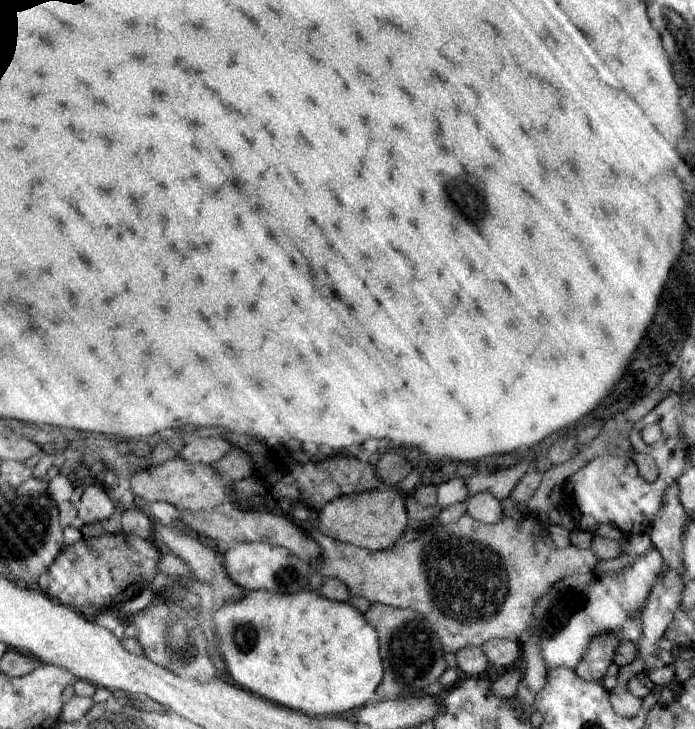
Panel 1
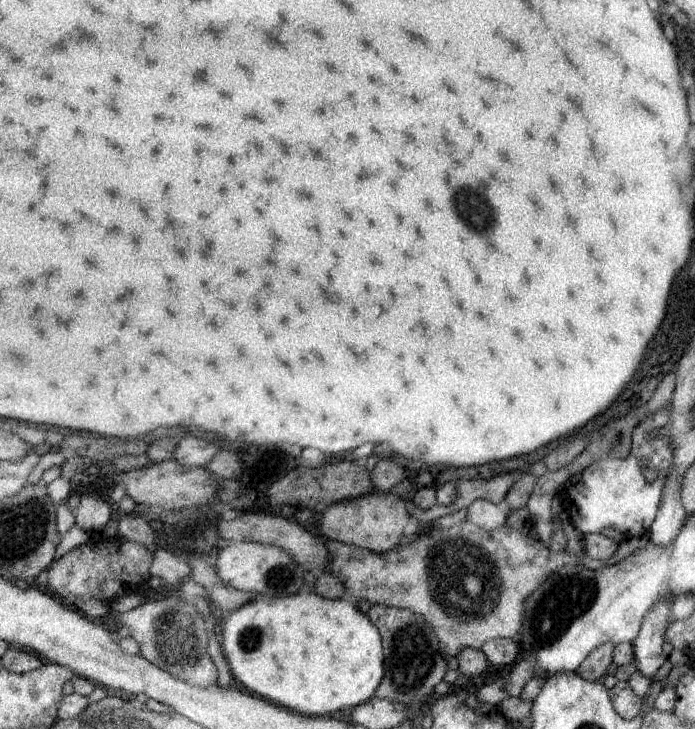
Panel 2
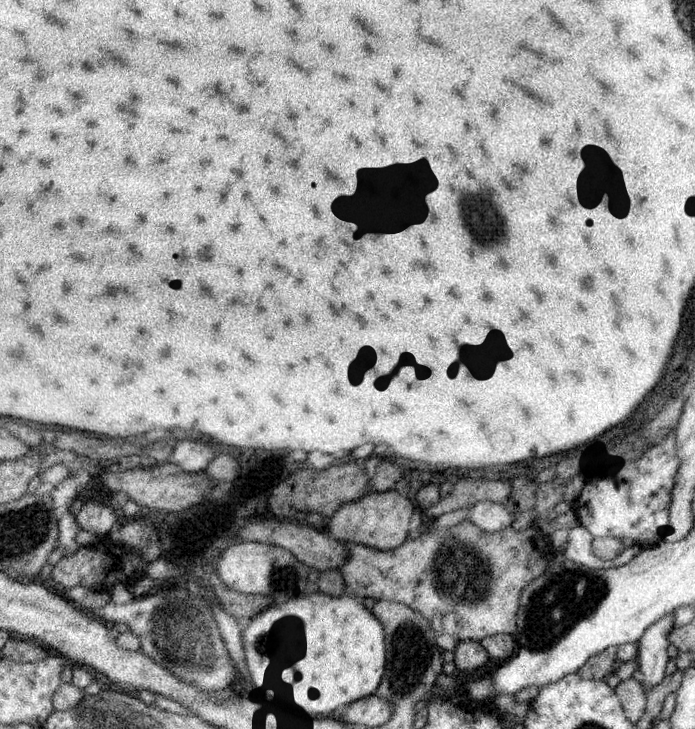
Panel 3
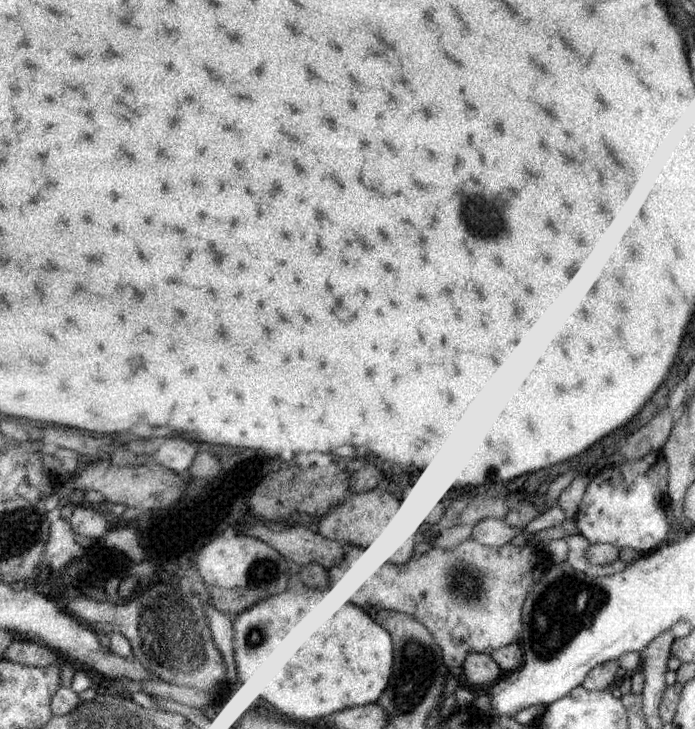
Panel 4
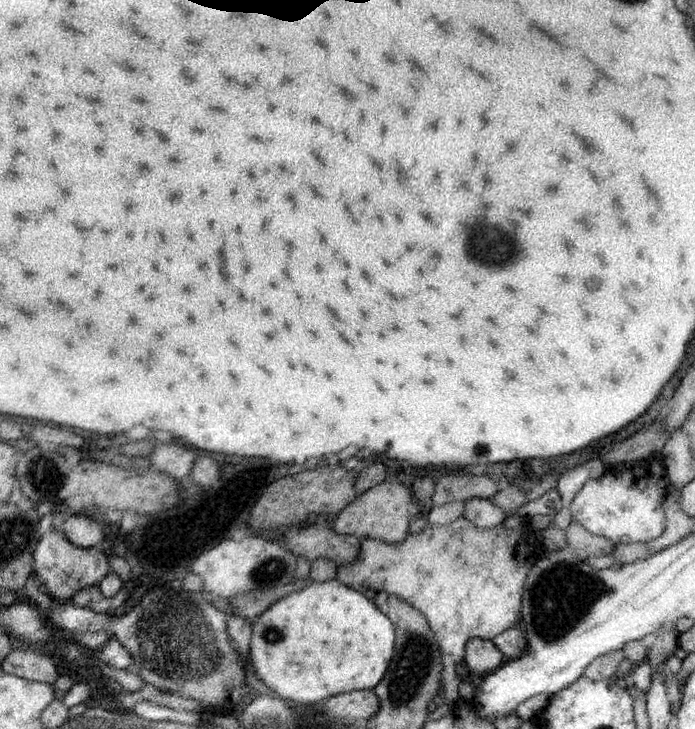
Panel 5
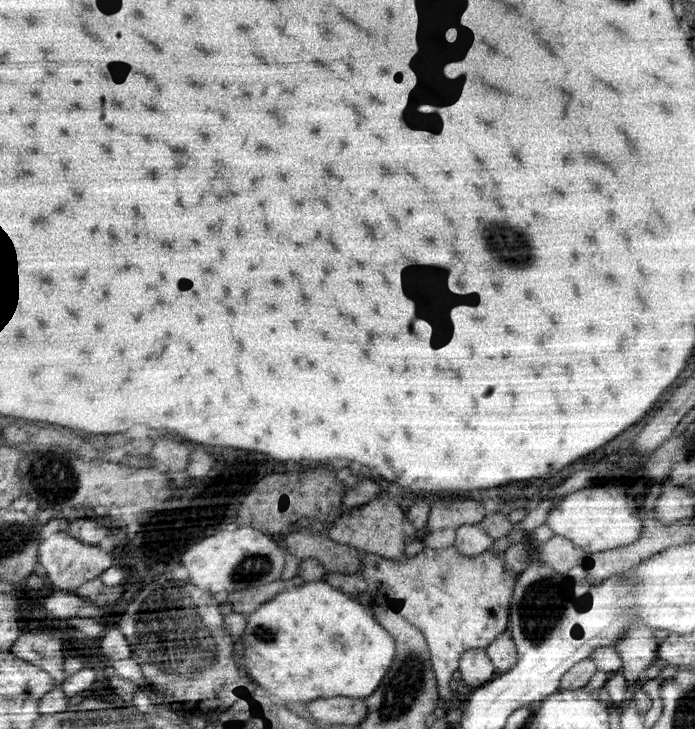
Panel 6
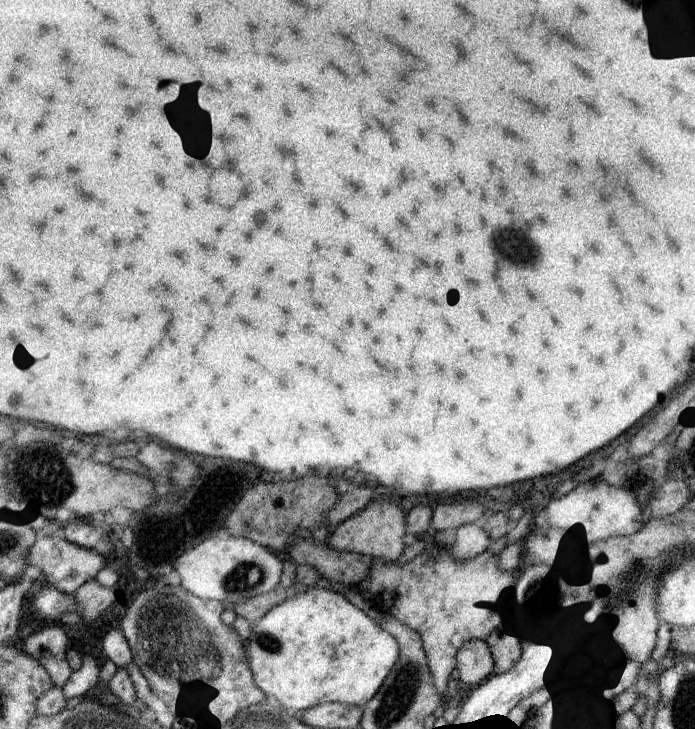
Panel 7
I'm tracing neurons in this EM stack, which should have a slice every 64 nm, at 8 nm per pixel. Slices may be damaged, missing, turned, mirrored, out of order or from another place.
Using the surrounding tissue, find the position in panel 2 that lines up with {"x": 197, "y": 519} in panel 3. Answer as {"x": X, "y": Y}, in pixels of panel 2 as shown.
{"x": 189, "y": 518}

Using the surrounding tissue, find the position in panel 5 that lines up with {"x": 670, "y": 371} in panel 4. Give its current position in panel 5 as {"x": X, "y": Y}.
{"x": 671, "y": 364}

